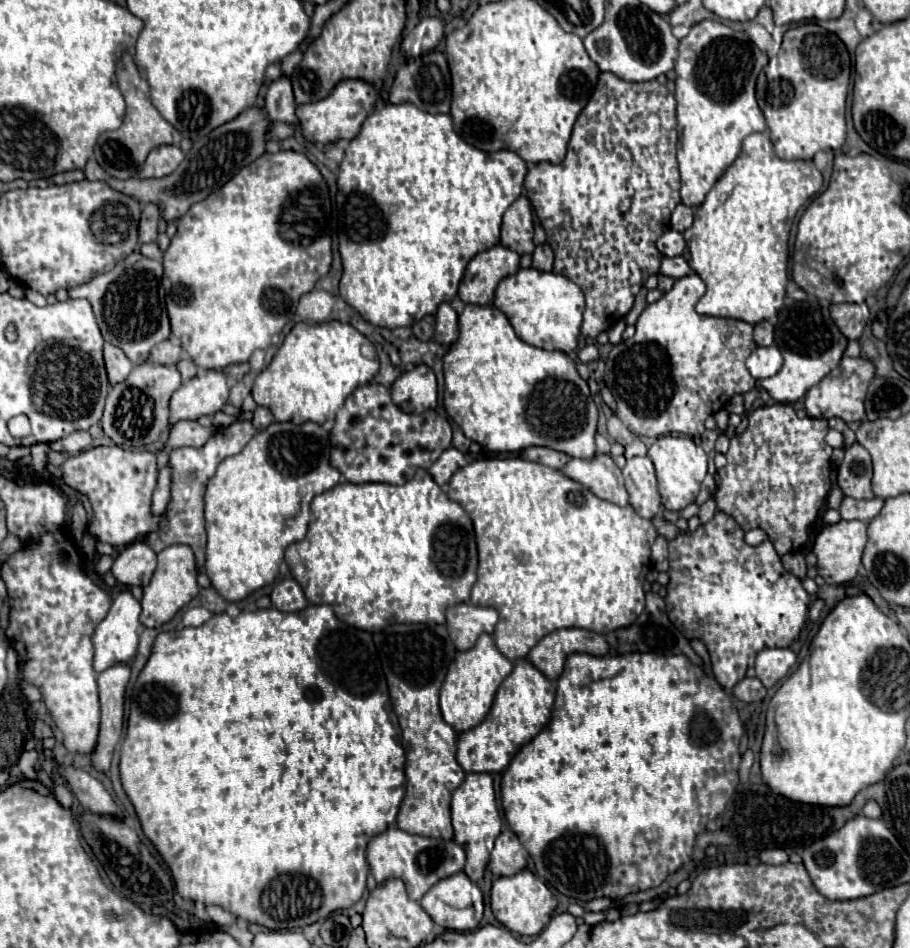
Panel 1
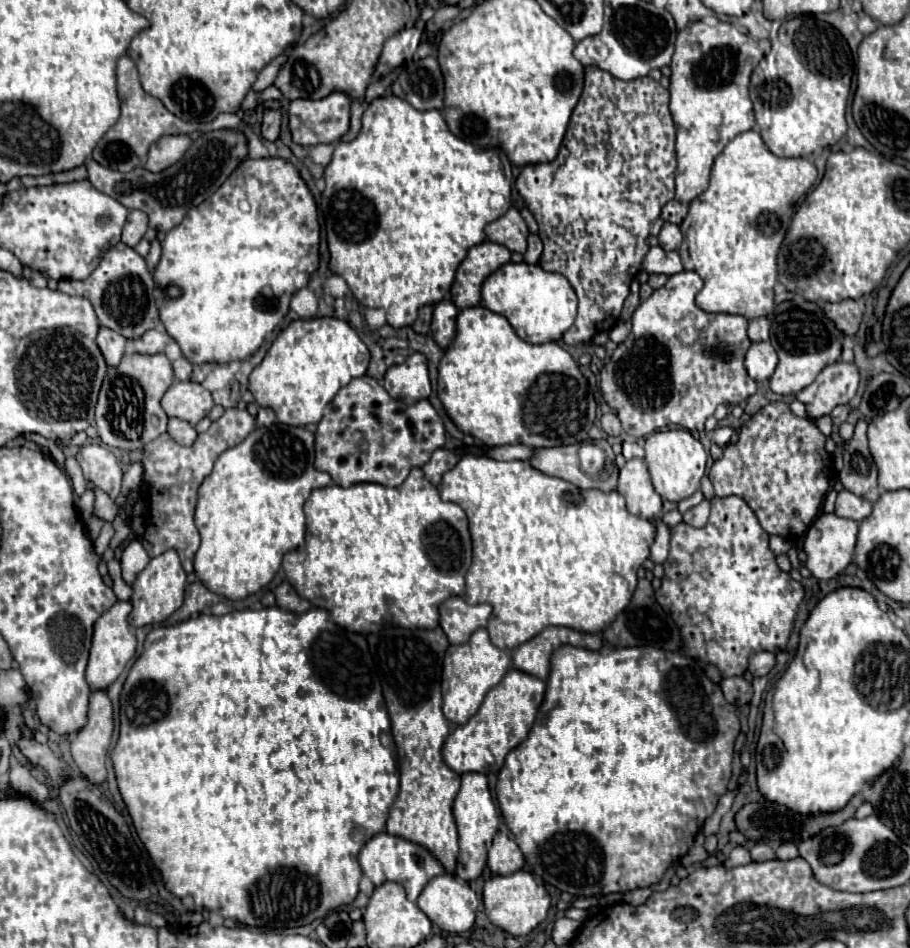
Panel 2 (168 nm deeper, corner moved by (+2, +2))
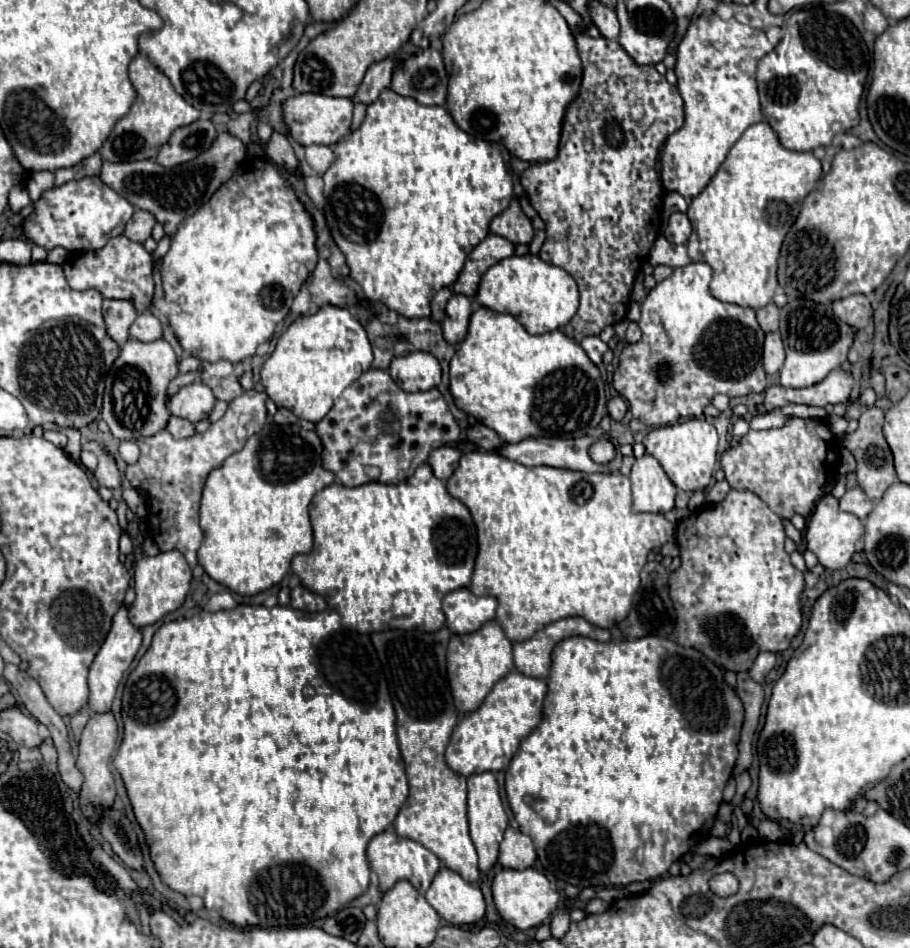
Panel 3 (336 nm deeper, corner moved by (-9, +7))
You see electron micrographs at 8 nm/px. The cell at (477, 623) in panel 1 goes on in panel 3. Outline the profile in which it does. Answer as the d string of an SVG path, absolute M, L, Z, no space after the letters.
M458 589L442 599L446 625L456 635L478 631L496 615L498 601L494 597L476 597L470 589Z

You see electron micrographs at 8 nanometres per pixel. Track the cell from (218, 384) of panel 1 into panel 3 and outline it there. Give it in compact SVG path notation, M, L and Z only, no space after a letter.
M204 383L186 385L170 397L170 413L188 419L192 423L208 419L214 405L216 405L216 397L212 389Z

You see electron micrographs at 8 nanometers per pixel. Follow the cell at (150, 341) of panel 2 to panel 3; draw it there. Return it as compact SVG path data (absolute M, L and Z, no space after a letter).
M142 313L136 317L130 327L130 337L138 341L156 341L162 339L162 323L152 313Z

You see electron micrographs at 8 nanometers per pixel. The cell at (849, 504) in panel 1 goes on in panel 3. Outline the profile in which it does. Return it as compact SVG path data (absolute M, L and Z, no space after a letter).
M862 487L848 489L844 493L844 497L840 499L840 509L848 511L848 513L854 513L860 519L866 519L870 515L872 507L874 507L874 503L866 497L866 493L862 491Z

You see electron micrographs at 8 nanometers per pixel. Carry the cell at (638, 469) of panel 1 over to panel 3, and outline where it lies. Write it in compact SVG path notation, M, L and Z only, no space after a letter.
M642 455L632 465L630 473L634 511L636 513L666 513L674 507L676 487L652 455Z

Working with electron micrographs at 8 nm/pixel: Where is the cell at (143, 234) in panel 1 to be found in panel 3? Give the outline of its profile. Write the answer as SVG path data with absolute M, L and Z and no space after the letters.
M136 209L134 211L134 217L126 223L126 229L124 229L124 235L132 241L138 241L138 243L144 243L150 235L152 235L152 229L156 225L156 219L152 213L148 211L142 211L142 209Z

